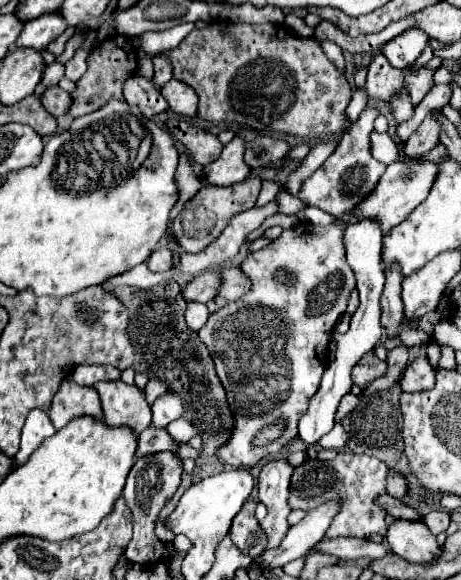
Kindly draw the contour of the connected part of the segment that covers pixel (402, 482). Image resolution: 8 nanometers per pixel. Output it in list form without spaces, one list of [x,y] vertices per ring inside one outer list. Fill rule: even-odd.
[[[389,470],[389,476],[387,476],[387,494],[397,498],[397,500],[405,500],[405,496],[409,494],[409,486],[407,486],[407,480],[403,478],[403,474]]]

